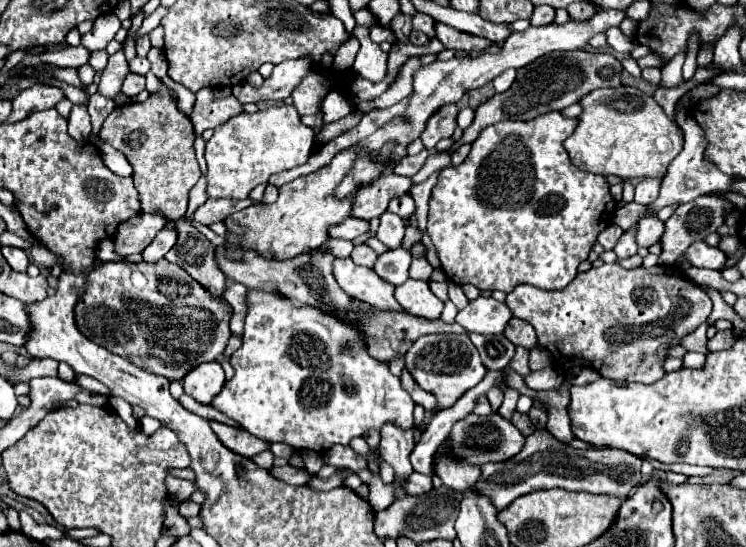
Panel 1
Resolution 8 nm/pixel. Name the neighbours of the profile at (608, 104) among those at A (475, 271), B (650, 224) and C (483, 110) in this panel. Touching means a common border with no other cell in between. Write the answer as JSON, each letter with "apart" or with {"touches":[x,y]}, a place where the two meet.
{"A":{"touches":[570,158]},"B":"apart","C":{"touches":[599,87]}}

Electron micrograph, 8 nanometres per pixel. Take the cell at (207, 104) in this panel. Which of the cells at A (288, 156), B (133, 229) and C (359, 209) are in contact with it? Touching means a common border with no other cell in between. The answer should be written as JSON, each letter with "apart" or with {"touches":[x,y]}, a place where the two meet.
{"A":{"touches":[228,119]},"B":"apart","C":"apart"}

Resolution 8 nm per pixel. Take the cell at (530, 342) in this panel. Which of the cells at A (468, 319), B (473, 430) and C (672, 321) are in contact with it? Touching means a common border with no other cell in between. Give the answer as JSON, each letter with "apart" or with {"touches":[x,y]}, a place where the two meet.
{"A":{"touches":[506,324]},"B":"apart","C":{"touches":[530,325]}}

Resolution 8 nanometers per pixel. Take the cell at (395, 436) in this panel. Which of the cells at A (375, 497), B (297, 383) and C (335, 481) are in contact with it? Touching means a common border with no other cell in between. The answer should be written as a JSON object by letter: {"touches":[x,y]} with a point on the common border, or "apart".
{"A":{"touches":[394,492]},"B":{"touches":[397,426]},"C":"apart"}

